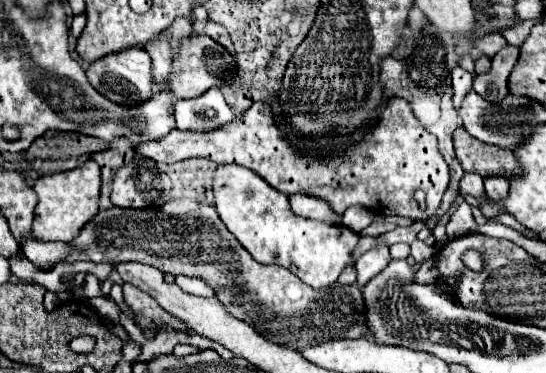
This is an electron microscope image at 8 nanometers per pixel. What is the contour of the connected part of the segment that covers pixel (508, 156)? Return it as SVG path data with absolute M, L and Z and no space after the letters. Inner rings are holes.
M464 128L454 130L452 140L456 158L466 172L476 172L480 176L506 176L508 180L518 172L518 162L512 150L484 144L472 138Z

